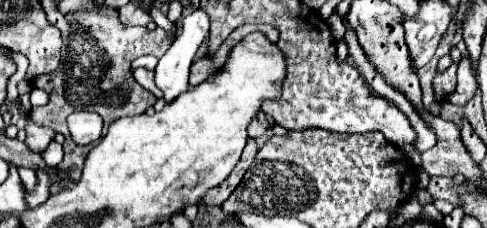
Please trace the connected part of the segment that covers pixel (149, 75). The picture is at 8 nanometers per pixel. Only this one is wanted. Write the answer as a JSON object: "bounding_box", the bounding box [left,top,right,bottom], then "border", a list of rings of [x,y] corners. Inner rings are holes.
{"bounding_box":[135,68,161,98],"border":[[[141,68],[141,74],[137,74],[135,80],[137,80],[145,90],[149,90],[149,92],[153,92],[157,98],[161,98],[161,90],[157,88],[157,84],[155,84],[155,74],[153,74],[151,70]]]}

